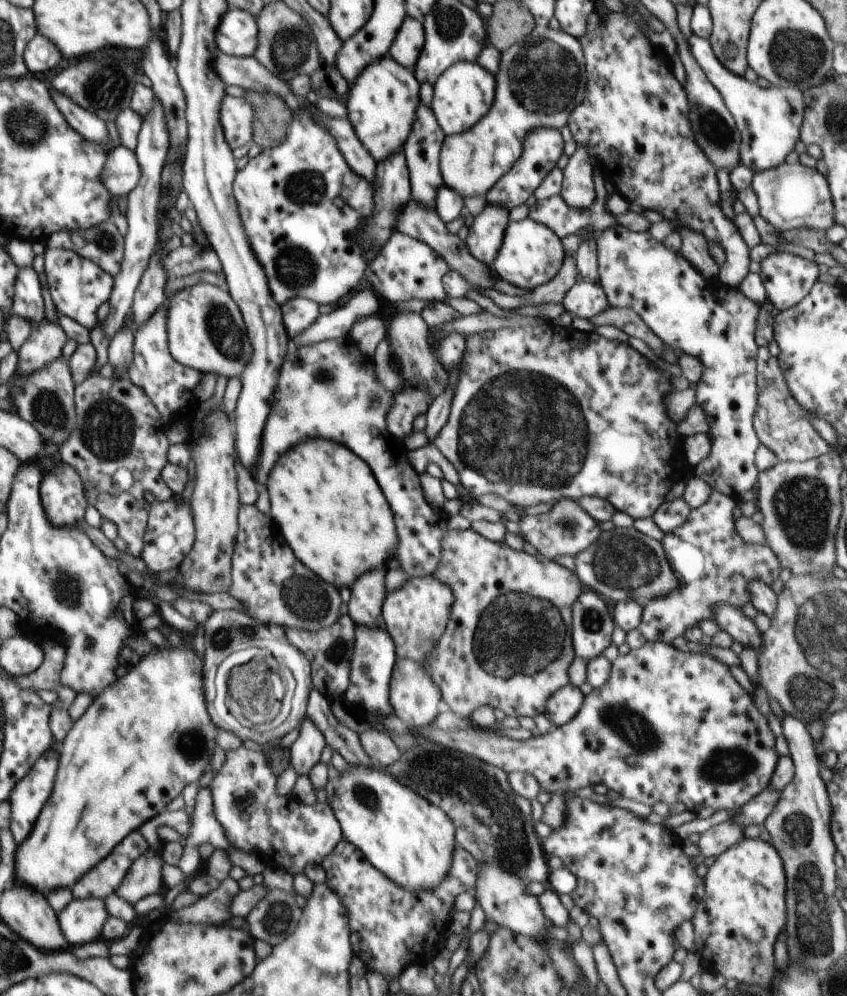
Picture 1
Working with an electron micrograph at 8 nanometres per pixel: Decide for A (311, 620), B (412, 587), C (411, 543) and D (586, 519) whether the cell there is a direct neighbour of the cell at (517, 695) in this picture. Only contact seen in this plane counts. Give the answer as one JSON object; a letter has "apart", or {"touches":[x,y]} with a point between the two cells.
{"A":"apart","B":{"touches":[449,613]},"C":{"touches":[440,551]},"D":{"touches":[545,556]}}

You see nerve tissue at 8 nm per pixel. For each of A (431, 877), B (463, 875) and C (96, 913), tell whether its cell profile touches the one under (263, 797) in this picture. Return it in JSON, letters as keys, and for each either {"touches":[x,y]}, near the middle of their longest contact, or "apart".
{"A":{"touches":[337,820]},"B":{"touches":[332,851]},"C":"apart"}

